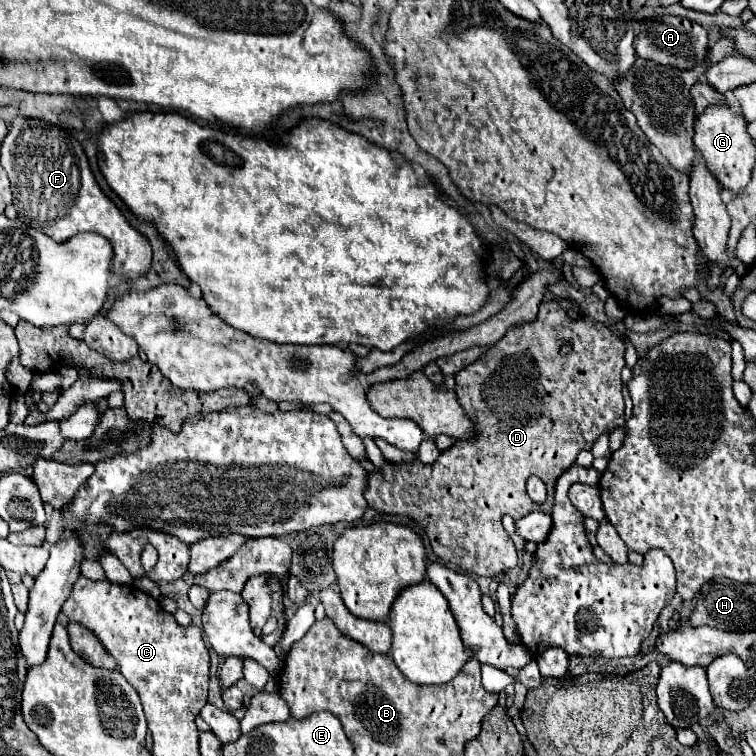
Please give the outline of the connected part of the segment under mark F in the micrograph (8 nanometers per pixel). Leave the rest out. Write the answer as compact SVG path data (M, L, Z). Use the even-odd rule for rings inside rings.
M16 115L2 141L2 167L12 183L14 207L24 225L46 233L54 241L66 241L82 231L100 233L112 241L112 271L116 275L136 279L146 273L152 261L148 239L136 231L114 201L104 195L82 145L70 131L44 123L42 119L24 119L22 115Z

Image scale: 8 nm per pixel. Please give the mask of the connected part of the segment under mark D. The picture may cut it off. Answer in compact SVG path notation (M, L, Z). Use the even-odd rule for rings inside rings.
M556 301L542 303L534 321L508 329L480 359L456 373L456 395L474 423L474 435L454 441L450 449L440 453L434 465L423 464L416 457L412 465L388 463L378 473L370 473L366 487L368 505L380 513L410 517L428 535L434 553L444 563L456 565L462 571L494 577L504 573L504 569L516 567L518 555L502 525L502 515L508 513L520 519L532 511L552 511L556 479L576 463L576 455L582 449L592 449L596 439L624 415L620 381L620 371L626 365L624 353L624 339L616 337L604 323L590 317L570 319ZM564 343L572 347L568 355L560 353ZM530 475L538 475L548 487L548 497L542 505L528 507L524 483Z

